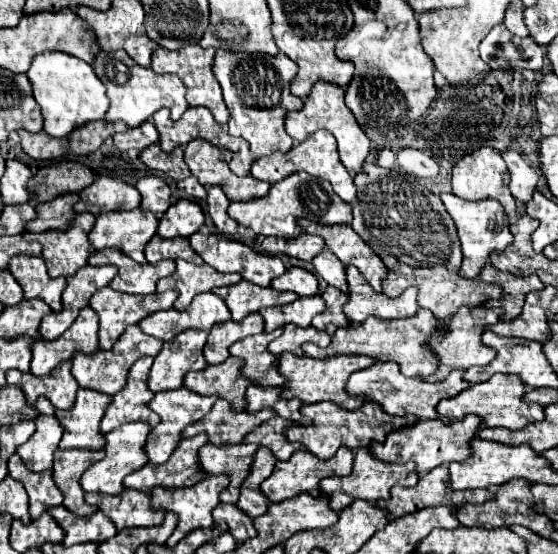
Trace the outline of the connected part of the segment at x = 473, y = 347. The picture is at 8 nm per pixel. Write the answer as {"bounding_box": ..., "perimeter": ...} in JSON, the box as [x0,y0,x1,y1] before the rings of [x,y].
{"bounding_box":[423,307,503,383],"perimeter":[[[461,307],[459,313],[455,313],[449,321],[447,321],[447,333],[445,337],[435,335],[435,343],[431,343],[431,347],[435,347],[435,353],[441,359],[439,371],[431,374],[423,379],[427,382],[434,383],[445,379],[453,369],[469,369],[473,365],[487,365],[495,359],[495,351],[491,347],[487,347],[481,341],[481,335],[487,327],[491,327],[493,323],[499,321],[503,309],[489,309],[489,307]]]}

